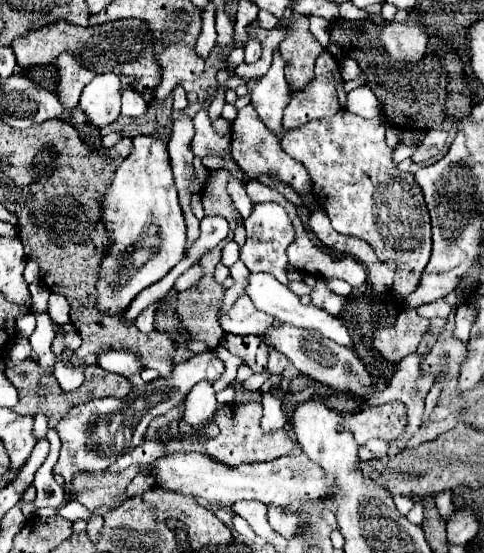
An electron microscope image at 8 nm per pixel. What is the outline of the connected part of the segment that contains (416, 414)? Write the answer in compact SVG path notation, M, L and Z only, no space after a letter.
M417 353L404 357L398 363L388 388L382 392L374 392L366 399L369 406L379 406L398 400L408 406L408 426L396 440L388 444L388 454L398 454L400 450L404 450L422 425L424 396L428 394L434 382L426 382L426 378L420 374L420 362L421 357Z

